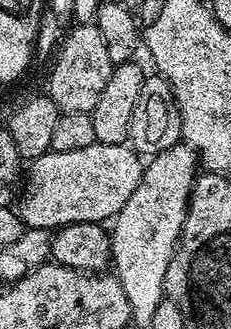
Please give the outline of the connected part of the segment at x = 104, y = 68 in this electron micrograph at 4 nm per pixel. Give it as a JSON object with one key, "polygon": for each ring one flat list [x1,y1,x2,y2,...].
{"polygon":[[97,22,79,23,65,32,56,54,53,56,54,68,50,71,50,88,48,94,59,112,84,113,96,109,96,100,104,85,108,85,108,77,112,77,116,64,108,57,108,49,104,46,104,36,100,34]]}

